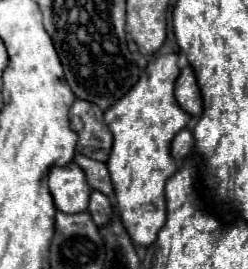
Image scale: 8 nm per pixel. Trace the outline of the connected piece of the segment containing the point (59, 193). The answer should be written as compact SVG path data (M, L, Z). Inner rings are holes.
M70 163L66 167L54 167L48 177L50 193L54 197L54 203L64 213L80 213L88 209L90 201L90 185L86 181L84 171Z

